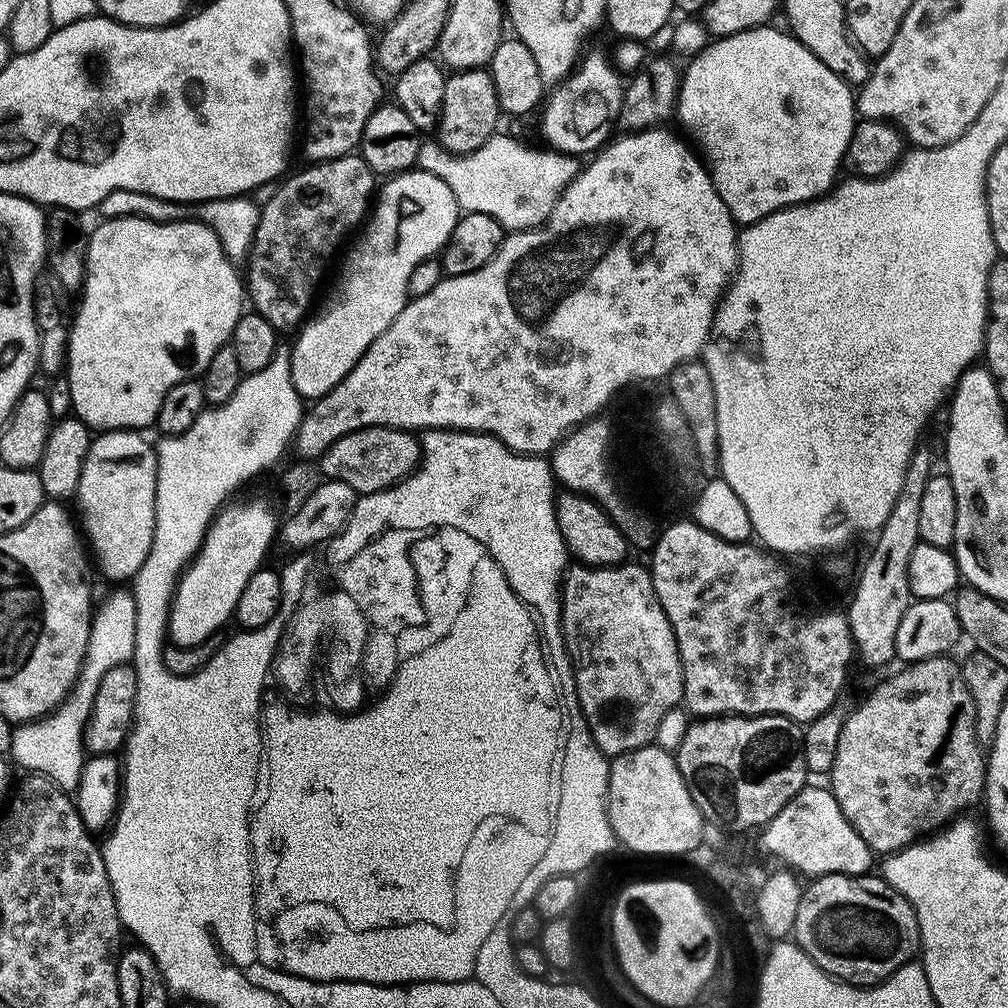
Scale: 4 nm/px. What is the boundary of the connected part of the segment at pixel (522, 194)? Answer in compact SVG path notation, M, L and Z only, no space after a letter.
M502 132L493 133L478 150L465 154L447 152L437 141L424 140L416 165L419 171L434 174L450 187L463 213L488 214L505 231L524 231L548 220L565 186L582 170L577 157L541 149L526 146Z

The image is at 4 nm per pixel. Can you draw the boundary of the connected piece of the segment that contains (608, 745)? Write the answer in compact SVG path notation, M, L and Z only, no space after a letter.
M579 562L573 563L565 571L562 581L562 599L560 601L560 630L564 634L564 646L568 649L568 659L572 662L572 671L576 678L576 688L582 707L586 712L586 722L589 723L589 730L593 742L601 749L608 758L615 758L633 752L639 748L649 747L664 720L664 715L671 710L675 704L679 705L684 699L684 675L680 665L678 654L678 642L674 638L674 630L666 618L666 610L662 610L662 602L658 602L658 594L654 594L654 582L652 573L647 567L640 564L623 562L608 567L592 567Z

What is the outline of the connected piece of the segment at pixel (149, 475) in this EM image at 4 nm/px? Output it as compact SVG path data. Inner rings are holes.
M120 428L116 432L100 432L93 439L86 454L82 478L74 497L75 503L80 503L78 520L82 525L83 535L94 553L95 563L96 560L100 563L101 570L110 579L120 580L116 582L131 581L132 577L138 574L142 562L146 562L150 554L156 529L156 449L153 441L148 441L144 435L143 431L130 428Z

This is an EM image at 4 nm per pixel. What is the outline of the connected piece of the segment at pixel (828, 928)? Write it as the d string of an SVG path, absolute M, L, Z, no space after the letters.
M841 872L817 876L803 889L798 902L791 935L794 943L812 959L827 976L835 976L845 984L871 986L893 976L903 964L913 963L920 952L920 927L914 906L898 890L884 881L883 875L847 876Z

